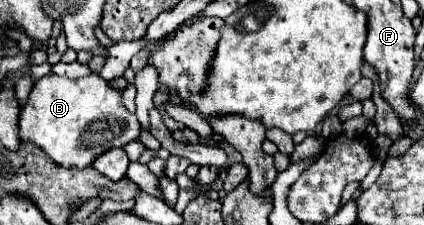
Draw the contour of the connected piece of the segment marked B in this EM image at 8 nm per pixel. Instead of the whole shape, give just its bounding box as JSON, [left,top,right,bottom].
[19,73,141,169]

